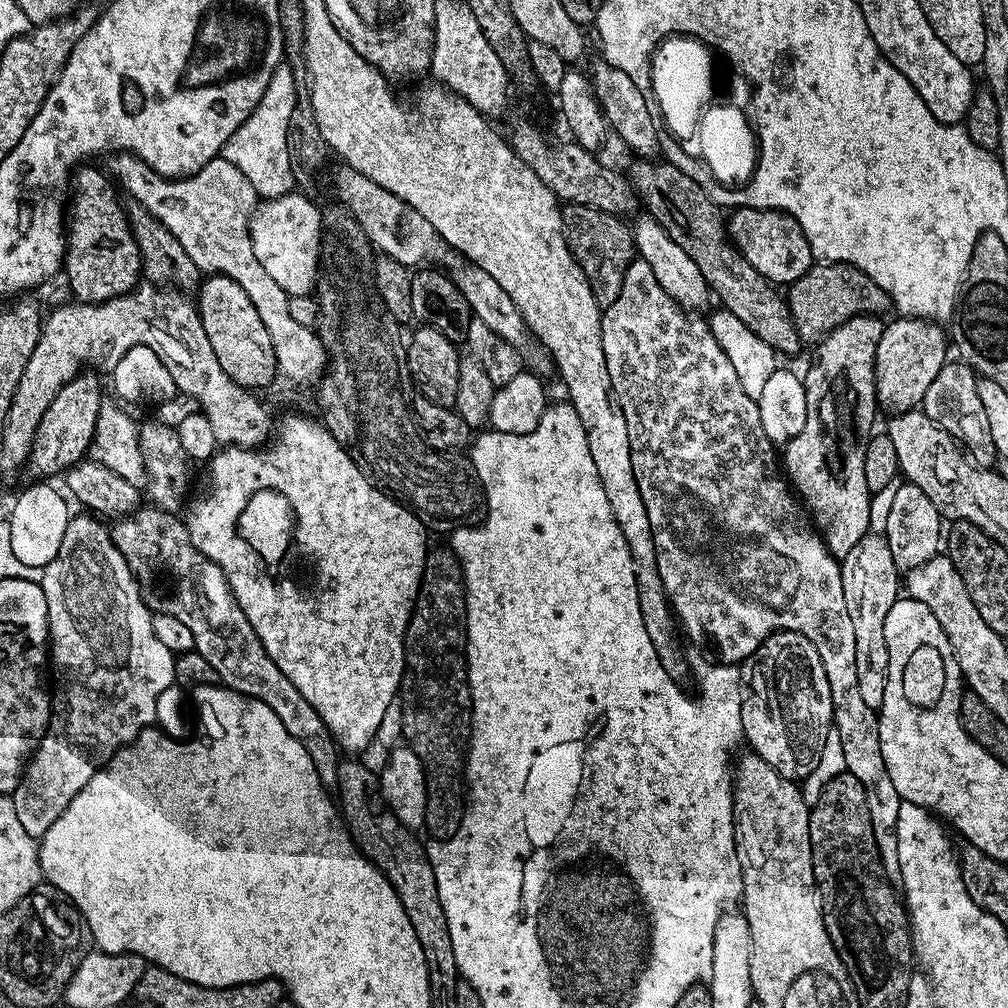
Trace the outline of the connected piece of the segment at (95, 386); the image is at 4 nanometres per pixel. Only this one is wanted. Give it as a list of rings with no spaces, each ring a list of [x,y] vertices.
[[[81,371],[58,394],[54,394],[54,402],[46,406],[46,414],[42,414],[42,422],[32,440],[32,451],[26,461],[27,471],[32,471],[36,478],[52,478],[55,472],[63,473],[79,460],[89,455],[89,448],[95,436],[95,423],[102,401],[99,375],[91,371]]]

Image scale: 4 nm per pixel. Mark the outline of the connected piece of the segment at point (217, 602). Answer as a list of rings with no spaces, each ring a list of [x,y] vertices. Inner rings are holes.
[[[155,506],[147,507],[141,507],[131,518],[121,519],[119,521],[121,524],[113,523],[110,528],[112,541],[118,546],[122,558],[126,558],[130,570],[136,576],[140,586],[140,597],[143,598],[144,603],[153,612],[174,614],[178,622],[187,626],[190,634],[194,634],[195,651],[200,652],[202,658],[206,658],[206,662],[214,666],[214,670],[218,670],[220,683],[226,688],[233,688],[236,692],[252,696],[255,700],[266,702],[266,706],[270,706],[270,710],[278,714],[282,726],[286,726],[286,730],[290,730],[290,734],[294,734],[294,738],[298,738],[298,742],[306,746],[318,770],[320,781],[326,786],[335,785],[336,774],[340,769],[339,761],[336,760],[336,752],[338,753],[336,741],[328,732],[322,718],[318,718],[318,710],[314,710],[314,706],[310,706],[310,702],[302,698],[298,686],[294,686],[294,682],[290,682],[290,678],[286,678],[286,674],[282,674],[282,670],[274,666],[270,654],[266,654],[258,634],[254,634],[254,626],[250,626],[242,606],[238,606],[230,590],[228,576],[218,565],[210,562],[210,558],[203,556],[194,546],[194,542],[190,542],[187,523],[179,515],[164,512]]]

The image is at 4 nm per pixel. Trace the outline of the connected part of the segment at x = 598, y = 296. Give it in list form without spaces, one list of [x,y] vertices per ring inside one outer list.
[[[567,203],[561,209],[561,216],[568,249],[578,262],[579,268],[586,274],[595,301],[602,310],[608,308],[618,300],[625,274],[636,258],[631,227],[627,223],[624,224],[622,222],[624,220],[619,215],[586,205]]]

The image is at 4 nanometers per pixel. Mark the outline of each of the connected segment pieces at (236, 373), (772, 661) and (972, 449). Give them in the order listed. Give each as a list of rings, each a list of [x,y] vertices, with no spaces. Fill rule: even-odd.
[[[212,274],[199,285],[199,292],[198,311],[202,318],[202,330],[206,330],[206,338],[210,338],[218,366],[222,366],[229,378],[243,388],[267,389],[278,375],[274,342],[270,342],[270,330],[262,326],[262,318],[258,318],[258,310],[254,310],[254,302],[250,302],[246,290],[230,278]]]
[[[775,632],[766,637],[762,646],[754,653],[742,668],[742,726],[743,739],[748,740],[747,747],[770,765],[785,780],[803,782],[818,766],[822,746],[833,731],[832,691],[826,670],[820,661],[818,650],[801,632]]]
[[[946,362],[942,370],[938,370],[938,378],[930,382],[930,390],[926,390],[922,411],[942,430],[946,430],[963,451],[979,467],[991,469],[997,463],[996,447],[990,438],[990,421],[986,419],[986,410],[982,410],[982,401],[978,399],[976,389],[977,377],[971,368],[963,362]]]

